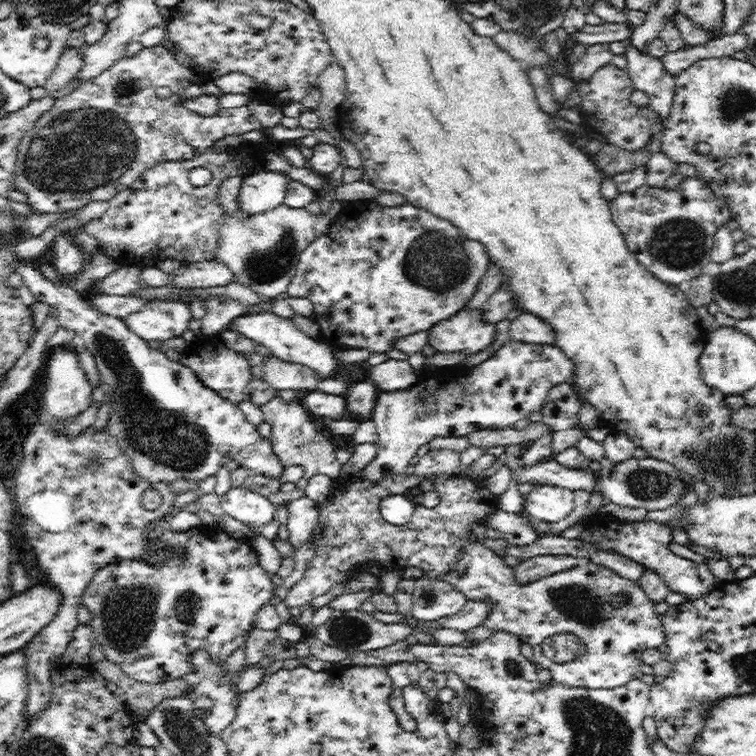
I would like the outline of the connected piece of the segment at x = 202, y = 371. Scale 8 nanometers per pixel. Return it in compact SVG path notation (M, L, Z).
M218 339L200 356L189 352L181 361L196 371L206 386L216 390L232 403L245 399L244 388L252 380L250 364L242 353L228 349Z

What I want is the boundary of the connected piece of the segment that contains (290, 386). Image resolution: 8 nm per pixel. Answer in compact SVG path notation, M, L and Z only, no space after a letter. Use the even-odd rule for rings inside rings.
M274 355L265 356L262 365L262 378L274 390L295 390L300 395L314 391L318 377L308 367L282 360Z

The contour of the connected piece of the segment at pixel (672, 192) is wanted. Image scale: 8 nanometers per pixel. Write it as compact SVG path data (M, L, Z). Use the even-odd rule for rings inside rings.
M697 176L680 178L676 187L656 188L646 184L629 193L620 193L611 201L613 221L624 231L628 247L636 258L648 267L648 271L668 286L680 286L680 282L692 282L704 268L712 262L712 250L715 249L715 234L732 222L733 216L725 200L717 197L706 182Z

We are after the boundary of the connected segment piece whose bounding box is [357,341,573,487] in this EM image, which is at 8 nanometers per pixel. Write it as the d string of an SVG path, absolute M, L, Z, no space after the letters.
M508 341L482 364L467 370L459 380L450 380L445 372L434 380L422 380L412 390L381 392L371 420L376 423L380 436L378 455L358 475L358 481L368 487L385 486L406 477L406 469L418 450L434 438L468 437L482 430L513 430L514 424L526 419L546 402L546 394L553 385L570 382L573 362L553 344L526 344Z

